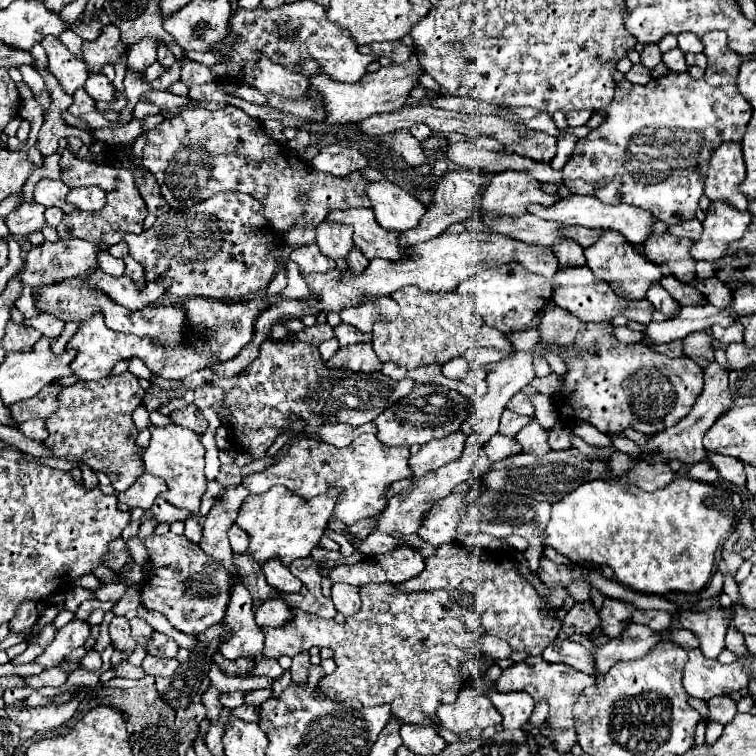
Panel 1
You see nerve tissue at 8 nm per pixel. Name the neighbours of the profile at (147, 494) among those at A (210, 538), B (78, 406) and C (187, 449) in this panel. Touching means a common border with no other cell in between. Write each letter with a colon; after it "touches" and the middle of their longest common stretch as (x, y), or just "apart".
A: apart
B: touches (134, 482)
C: touches (160, 477)

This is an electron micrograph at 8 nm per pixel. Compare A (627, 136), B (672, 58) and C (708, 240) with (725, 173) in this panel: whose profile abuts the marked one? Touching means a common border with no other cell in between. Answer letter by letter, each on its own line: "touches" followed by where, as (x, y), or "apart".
A: touches (710, 158)
B: apart
C: touches (730, 203)

